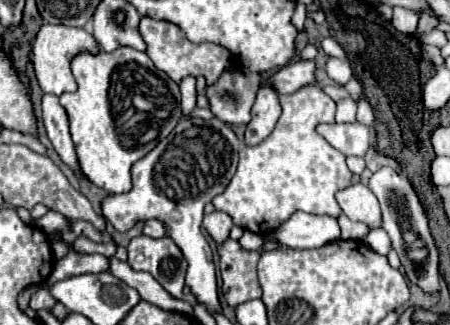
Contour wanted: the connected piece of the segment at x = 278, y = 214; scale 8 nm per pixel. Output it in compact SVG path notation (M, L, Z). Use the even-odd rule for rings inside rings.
M307 84L299 88L293 94L279 96L281 104L281 116L277 120L275 130L271 136L261 142L261 146L247 146L245 150L239 152L239 166L225 188L219 196L213 198L213 204L217 210L225 212L231 216L235 226L241 226L243 230L255 232L255 234L269 234L271 230L279 228L285 220L291 218L297 210L309 212L309 214L327 214L327 216L341 216L343 210L339 208L335 194L351 184L351 170L345 164L345 156L335 150L323 136L317 134L317 126L321 122L335 122L335 104L333 100L323 92L319 84Z

